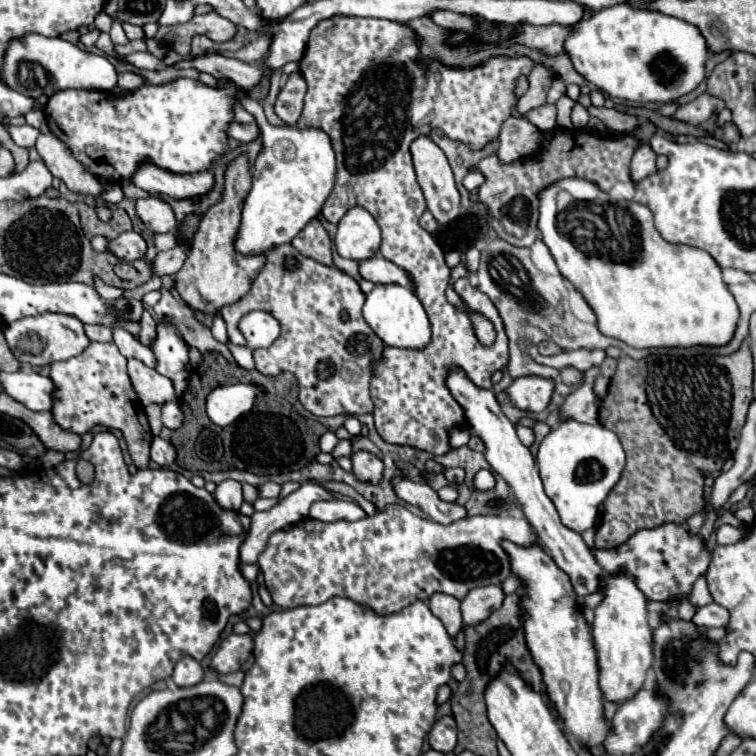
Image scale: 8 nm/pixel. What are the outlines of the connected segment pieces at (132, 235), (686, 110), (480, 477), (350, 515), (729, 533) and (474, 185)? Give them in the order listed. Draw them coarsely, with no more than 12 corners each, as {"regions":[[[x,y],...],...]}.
{"regions":[[[122,232],[112,252],[122,260],[143,259],[145,239],[137,232]],[[706,94],[680,106],[672,118],[700,126],[724,108]],[[480,470],[474,476],[478,490],[492,490],[496,486],[490,470]],[[344,500],[314,502],[310,518],[320,522],[362,520],[366,512]],[[720,526],[718,544],[736,544],[746,532],[734,526]],[[470,171],[463,180],[468,191],[477,189],[485,177],[476,171]]]}

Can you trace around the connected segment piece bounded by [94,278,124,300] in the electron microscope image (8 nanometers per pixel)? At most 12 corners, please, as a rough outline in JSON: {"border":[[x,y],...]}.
{"border":[[94,280],[98,294],[104,300],[118,300],[124,288],[106,286],[102,280]]}

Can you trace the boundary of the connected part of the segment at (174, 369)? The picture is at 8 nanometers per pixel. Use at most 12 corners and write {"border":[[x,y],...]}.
{"border":[[162,322],[152,346],[156,370],[174,380],[180,398],[188,384],[188,346]]}

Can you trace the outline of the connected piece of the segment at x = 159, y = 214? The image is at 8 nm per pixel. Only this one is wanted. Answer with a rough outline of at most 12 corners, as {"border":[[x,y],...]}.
{"border":[[140,198],[136,214],[154,234],[176,228],[176,216],[162,198]]}

